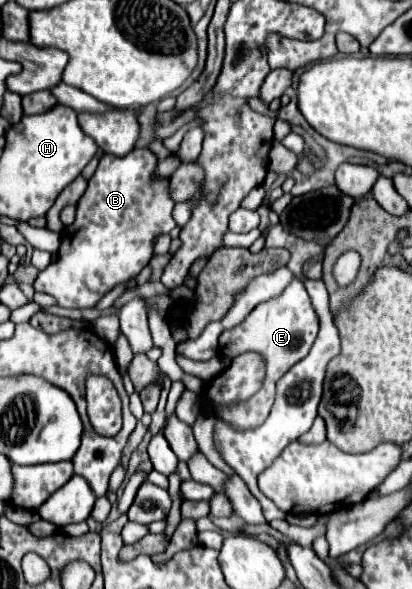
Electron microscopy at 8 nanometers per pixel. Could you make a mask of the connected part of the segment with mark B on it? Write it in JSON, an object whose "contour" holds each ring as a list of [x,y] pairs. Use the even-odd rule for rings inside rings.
{"contour":[[[135,148],[123,158],[111,154],[101,156],[99,166],[77,204],[75,222],[61,232],[59,260],[39,272],[37,280],[33,282],[33,288],[37,292],[51,294],[63,308],[91,308],[113,286],[137,276],[141,268],[149,264],[149,260],[153,258],[153,242],[157,240],[157,236],[169,234],[177,226],[173,220],[175,200],[171,198],[169,178],[157,176],[155,168],[157,154],[153,154],[149,148]]]}

